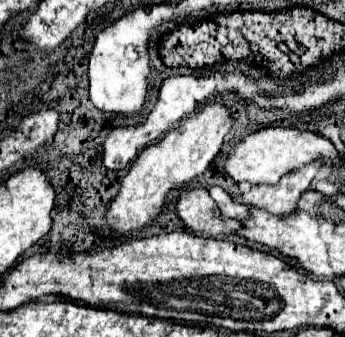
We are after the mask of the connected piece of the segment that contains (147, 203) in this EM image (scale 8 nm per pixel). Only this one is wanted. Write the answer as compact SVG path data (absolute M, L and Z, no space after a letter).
M209 99L195 115L181 119L157 145L145 147L131 165L127 177L123 179L117 197L109 205L105 217L109 227L117 233L127 233L133 229L141 229L149 221L153 221L159 215L169 189L193 181L211 165L215 155L221 151L221 145L231 131L231 125L231 107L219 103L217 99Z

